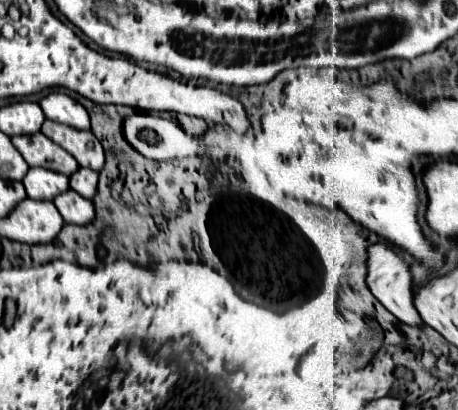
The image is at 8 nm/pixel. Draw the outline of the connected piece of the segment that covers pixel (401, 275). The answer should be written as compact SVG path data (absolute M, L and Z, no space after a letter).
M374 244L368 248L368 276L366 276L366 284L370 288L370 292L404 324L414 326L414 328L422 328L424 320L420 318L416 306L414 306L414 292L412 292L412 282L410 282L410 272L408 266L404 264L404 260L400 256L396 256L390 248L386 248L384 244Z

